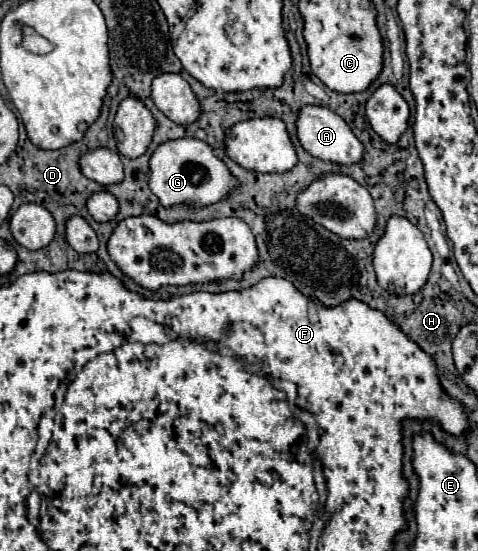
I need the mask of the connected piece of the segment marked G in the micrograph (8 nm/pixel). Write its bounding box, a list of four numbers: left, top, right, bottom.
[150,139,236,205]

